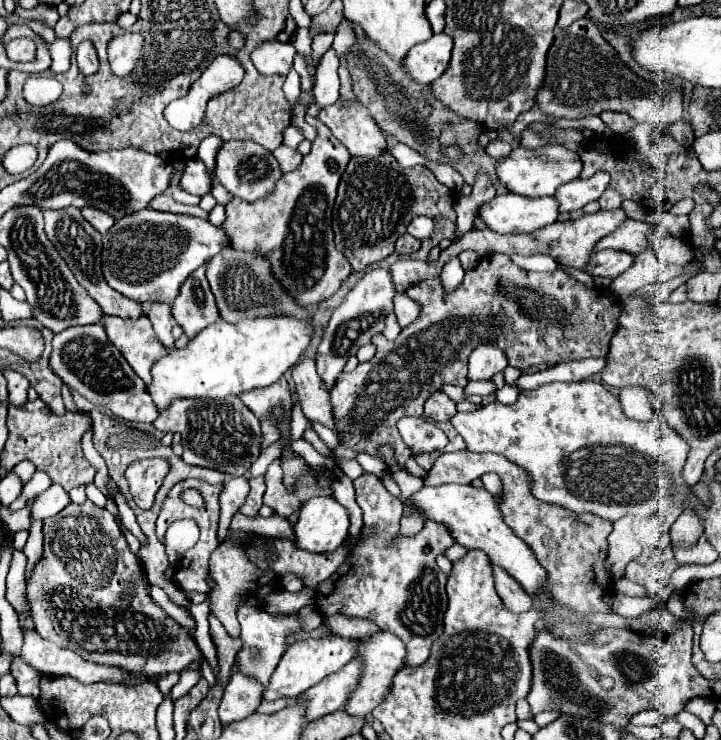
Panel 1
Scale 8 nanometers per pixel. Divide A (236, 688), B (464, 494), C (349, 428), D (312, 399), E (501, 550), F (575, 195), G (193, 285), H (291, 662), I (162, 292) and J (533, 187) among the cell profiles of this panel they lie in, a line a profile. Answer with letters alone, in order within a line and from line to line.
A
B E
C
D
F
G
H
I
J

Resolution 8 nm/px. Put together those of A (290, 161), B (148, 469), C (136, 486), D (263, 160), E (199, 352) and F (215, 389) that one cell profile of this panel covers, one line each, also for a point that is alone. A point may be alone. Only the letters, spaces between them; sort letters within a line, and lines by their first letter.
A
B C
D
E F

